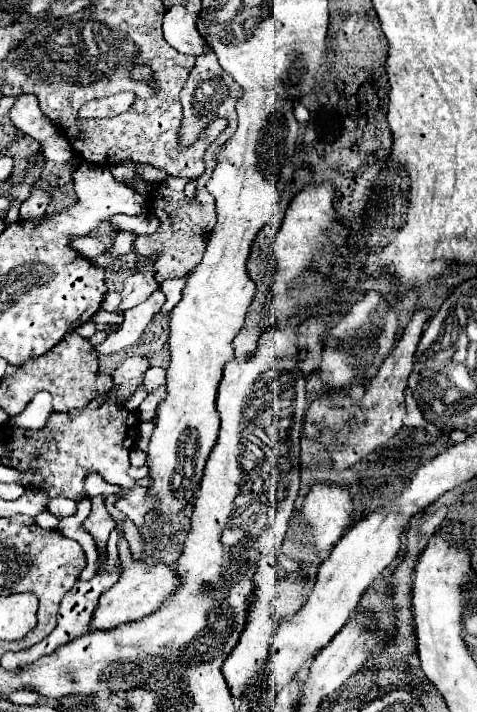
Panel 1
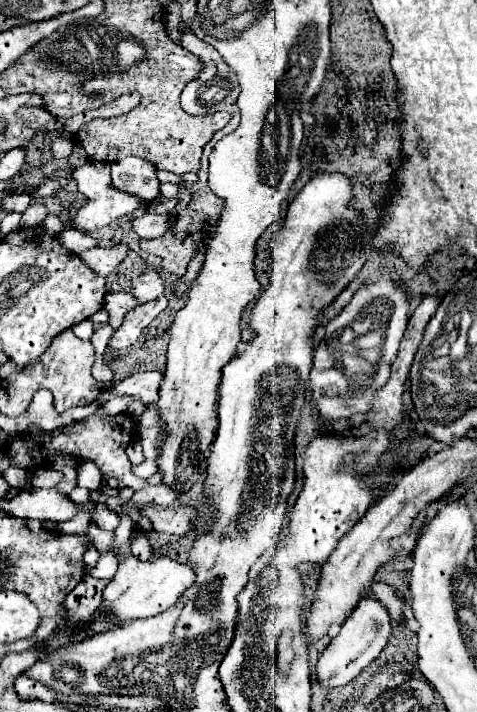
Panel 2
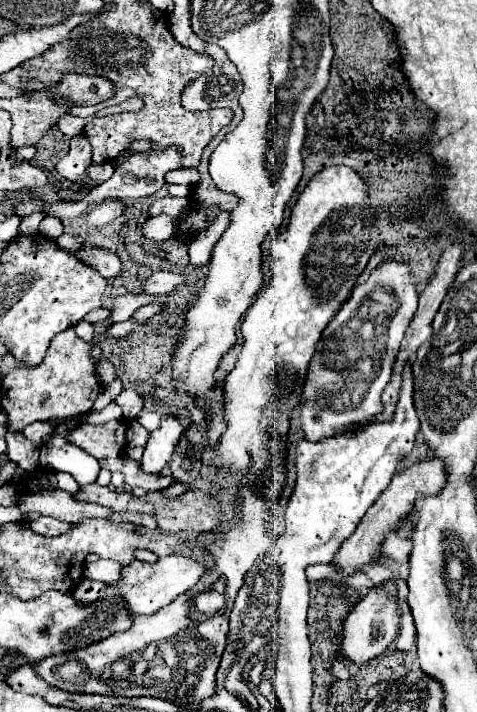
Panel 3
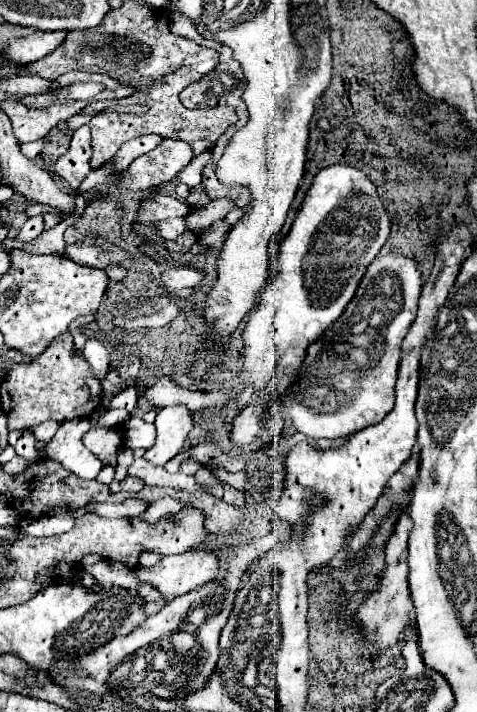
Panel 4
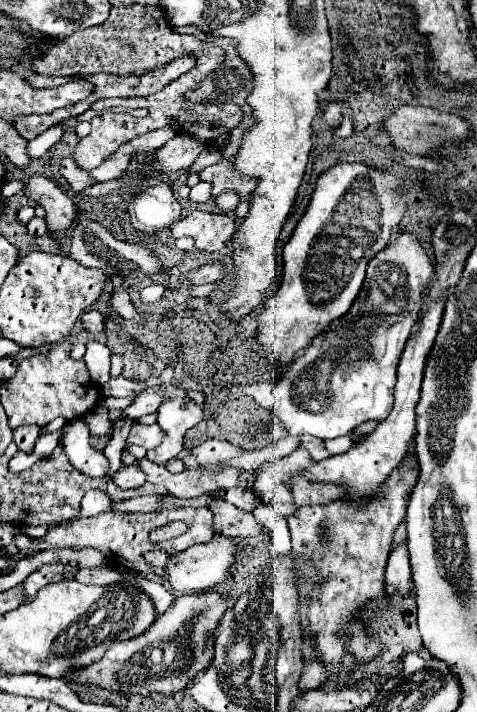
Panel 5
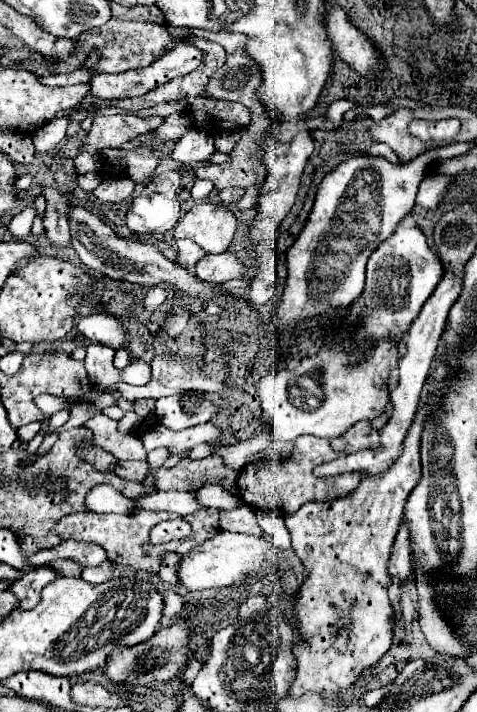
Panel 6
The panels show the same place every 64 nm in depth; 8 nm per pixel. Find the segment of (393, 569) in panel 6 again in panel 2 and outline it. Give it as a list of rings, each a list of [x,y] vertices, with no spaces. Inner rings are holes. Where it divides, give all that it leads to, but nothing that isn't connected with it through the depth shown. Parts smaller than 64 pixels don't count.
[[[362,598],[354,612],[348,616],[348,620],[342,624],[336,638],[332,638],[330,646],[324,650],[316,664],[316,672],[322,684],[328,688],[344,686],[352,678],[356,678],[372,660],[378,658],[382,648],[386,646],[388,638],[392,634],[392,620],[388,614],[388,608],[376,600],[376,598]]]

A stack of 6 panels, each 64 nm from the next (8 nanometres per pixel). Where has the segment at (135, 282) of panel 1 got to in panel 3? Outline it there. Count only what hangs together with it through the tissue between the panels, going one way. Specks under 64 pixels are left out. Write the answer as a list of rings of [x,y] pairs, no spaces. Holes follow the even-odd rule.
[[[154,272],[146,284],[144,290],[146,294],[170,294],[172,290],[176,290],[180,284],[188,282],[188,278],[182,272]]]

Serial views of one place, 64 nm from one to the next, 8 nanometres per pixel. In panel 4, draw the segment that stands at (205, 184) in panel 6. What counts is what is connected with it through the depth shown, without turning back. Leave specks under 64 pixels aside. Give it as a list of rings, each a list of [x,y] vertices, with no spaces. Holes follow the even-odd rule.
[[[198,184],[198,186],[192,188],[186,200],[192,206],[198,206],[198,208],[202,208],[202,206],[206,206],[210,202],[210,198],[204,192],[204,184]]]

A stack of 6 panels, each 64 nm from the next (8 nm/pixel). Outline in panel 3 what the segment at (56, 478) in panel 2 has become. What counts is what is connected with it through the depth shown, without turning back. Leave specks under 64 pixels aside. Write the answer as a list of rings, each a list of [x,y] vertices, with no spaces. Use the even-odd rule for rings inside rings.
[[[53,472],[50,476],[50,481],[55,488],[70,492],[71,494],[76,494],[79,489],[77,482],[67,472]]]

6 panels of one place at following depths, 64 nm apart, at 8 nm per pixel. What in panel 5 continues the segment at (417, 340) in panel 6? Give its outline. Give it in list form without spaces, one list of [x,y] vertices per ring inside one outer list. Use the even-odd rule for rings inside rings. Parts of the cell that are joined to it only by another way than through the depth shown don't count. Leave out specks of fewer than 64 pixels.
[[[446,288],[440,298],[432,300],[428,304],[428,310],[422,314],[422,318],[418,320],[412,336],[406,342],[406,348],[404,348],[402,358],[400,358],[400,364],[398,364],[398,382],[396,382],[396,388],[394,388],[394,408],[390,412],[390,416],[384,422],[380,422],[374,432],[366,434],[364,440],[358,446],[352,446],[344,454],[330,456],[330,458],[326,458],[322,462],[312,462],[310,456],[302,448],[298,448],[298,450],[294,450],[286,458],[280,458],[276,462],[262,464],[256,471],[253,491],[260,497],[264,504],[270,502],[265,497],[266,491],[264,489],[268,488],[268,490],[276,490],[276,498],[274,498],[272,506],[278,510],[278,514],[290,516],[292,512],[296,512],[296,506],[292,504],[292,496],[290,496],[288,488],[284,486],[286,480],[290,476],[296,476],[296,474],[308,476],[308,478],[318,480],[318,482],[344,484],[344,486],[348,486],[346,496],[370,496],[388,478],[388,474],[394,468],[398,468],[398,464],[406,456],[408,442],[416,434],[416,412],[414,410],[416,410],[416,404],[420,400],[420,386],[422,386],[422,378],[424,378],[424,366],[426,366],[426,358],[428,358],[428,354],[430,354],[432,346],[434,346],[438,328],[442,324],[444,306],[446,306],[446,300],[448,300],[450,294],[452,294],[452,288]]]

